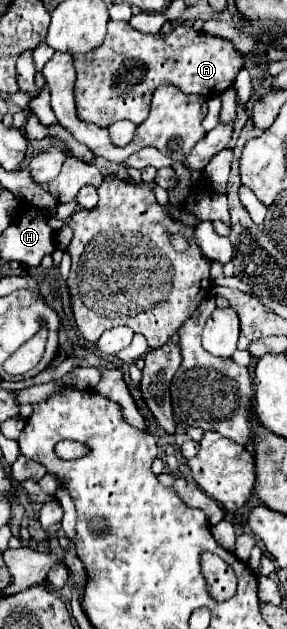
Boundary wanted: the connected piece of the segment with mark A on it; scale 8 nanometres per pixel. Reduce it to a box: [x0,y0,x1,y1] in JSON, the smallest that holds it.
[74,20,244,128]

